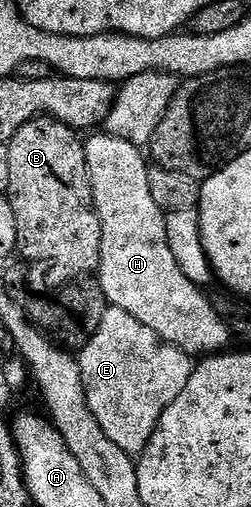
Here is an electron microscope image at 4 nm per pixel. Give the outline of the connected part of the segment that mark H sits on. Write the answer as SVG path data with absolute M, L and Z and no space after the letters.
M99 132L100 134L96 134L93 136L92 139L87 139L87 141L84 142L84 159L86 160L86 164L88 165L88 175L90 176L90 184L92 185L92 198L94 201L96 201L96 214L100 218L100 231L102 232L102 248L100 249L100 265L98 267L98 281L100 284L100 287L102 288L102 292L104 293L105 299L111 305L117 306L118 308L122 308L122 312L130 312L130 316L134 316L134 320L138 320L142 324L146 324L146 328L150 328L153 330L158 337L163 340L163 342L169 342L172 346L177 346L179 350L184 351L185 354L189 356L211 356L213 354L219 354L221 352L227 351L229 349L228 346L228 341L233 341L234 335L231 330L228 329L228 324L227 321L222 317L222 314L219 314L218 311L215 310L214 307L211 306L210 303L208 303L208 298L203 289L201 287L196 286L194 283L191 282L191 280L186 277L186 275L182 272L182 268L178 268L178 260L174 260L174 252L170 252L170 244L168 243L168 237L166 236L166 226L165 226L165 221L166 221L166 215L164 211L160 210L158 208L158 204L154 204L154 196L150 196L150 180L148 179L148 171L150 169L149 163L146 161L144 163L144 158L142 155L142 150L141 147L135 146L134 144L130 144L126 140L122 140L121 138L115 138L114 135L109 134L107 132Z

